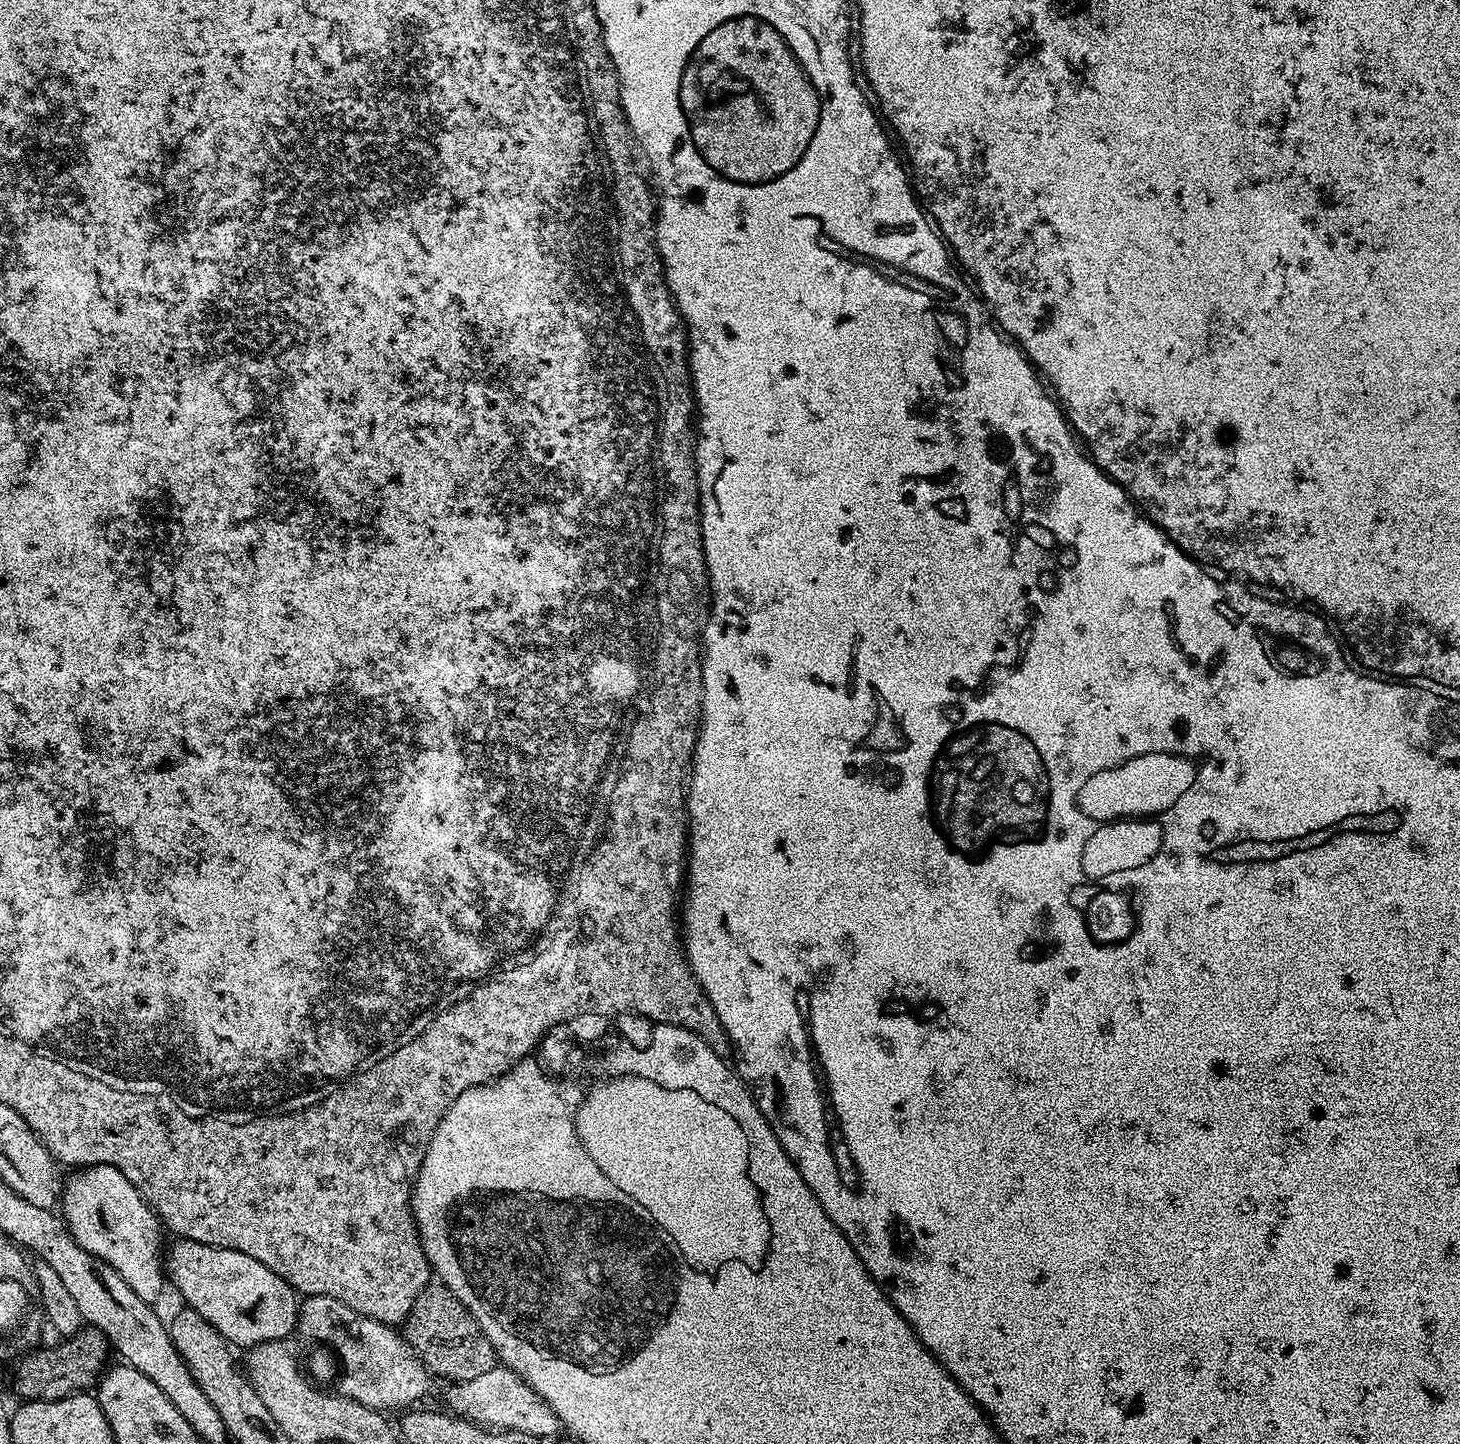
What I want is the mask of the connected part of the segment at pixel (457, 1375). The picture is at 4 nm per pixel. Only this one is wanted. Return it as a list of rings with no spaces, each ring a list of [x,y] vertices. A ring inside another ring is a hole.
[[[429,1282],[422,1290],[422,1294],[417,1298],[411,1314],[403,1325],[402,1335],[424,1365],[428,1367],[428,1371],[437,1377],[445,1376],[446,1379],[452,1380],[448,1382],[473,1380],[497,1367],[498,1364],[494,1346],[490,1342],[490,1338],[486,1338],[486,1334],[482,1332],[482,1326],[478,1326],[478,1322],[472,1317],[470,1310],[466,1310],[466,1306],[462,1306],[459,1298],[446,1285],[439,1282]]]

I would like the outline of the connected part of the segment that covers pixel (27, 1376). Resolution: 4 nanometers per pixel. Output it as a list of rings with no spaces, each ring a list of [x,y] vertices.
[[[91,1326],[81,1327],[79,1332],[67,1337],[57,1348],[37,1347],[15,1361],[16,1369],[12,1372],[12,1388],[21,1397],[21,1401],[29,1400],[61,1400],[78,1392],[91,1389],[99,1381],[106,1365],[109,1363],[110,1345],[108,1339],[102,1334],[102,1330]]]

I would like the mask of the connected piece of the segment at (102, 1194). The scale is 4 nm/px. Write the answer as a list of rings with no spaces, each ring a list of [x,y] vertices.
[[[89,1164],[81,1167],[72,1177],[65,1179],[62,1184],[62,1215],[64,1223],[68,1226],[68,1233],[90,1254],[94,1254],[102,1262],[106,1262],[114,1271],[119,1272],[122,1282],[138,1294],[150,1305],[157,1303],[156,1299],[166,1288],[166,1268],[162,1263],[162,1244],[160,1248],[160,1232],[162,1225],[156,1217],[152,1207],[140,1193],[139,1188],[135,1188],[130,1178],[122,1174],[109,1164]]]

